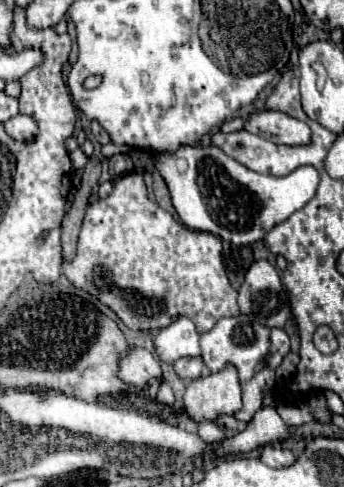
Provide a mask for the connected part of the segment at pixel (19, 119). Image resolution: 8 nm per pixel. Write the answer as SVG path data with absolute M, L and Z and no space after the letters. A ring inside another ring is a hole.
M18 114L4 122L4 130L14 140L26 142L26 140L34 140L38 136L38 122L28 114Z

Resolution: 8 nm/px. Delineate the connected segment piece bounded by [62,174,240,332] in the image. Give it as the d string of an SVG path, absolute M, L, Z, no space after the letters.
M126 174L114 182L114 190L108 198L98 200L86 208L82 230L78 236L76 256L62 262L66 278L94 294L102 304L110 306L118 318L134 330L166 328L180 316L194 320L198 330L208 332L224 316L238 316L236 296L230 286L226 270L222 266L222 242L210 232L198 232L178 222L170 212L162 210L146 194L146 184L140 174Z

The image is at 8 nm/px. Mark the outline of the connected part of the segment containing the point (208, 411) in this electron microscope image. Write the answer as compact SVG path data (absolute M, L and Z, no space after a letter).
M234 364L188 382L184 410L194 422L212 422L222 414L232 416L242 408L242 382Z

